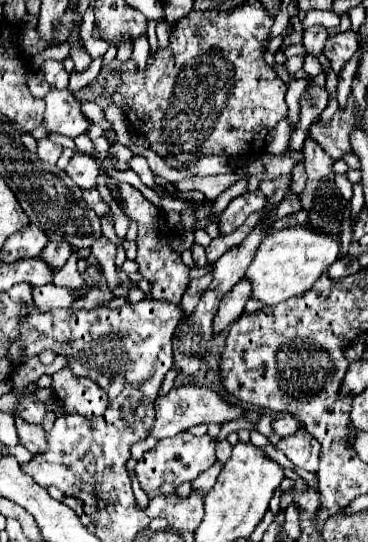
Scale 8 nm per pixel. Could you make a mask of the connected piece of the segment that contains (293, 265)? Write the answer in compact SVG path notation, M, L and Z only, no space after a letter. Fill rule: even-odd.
M310 224L288 228L286 232L272 232L266 242L268 244L262 244L264 250L260 246L256 252L244 276L252 280L252 296L270 306L306 294L306 290L310 290L310 286L314 286L314 282L340 260L340 236L320 232Z

